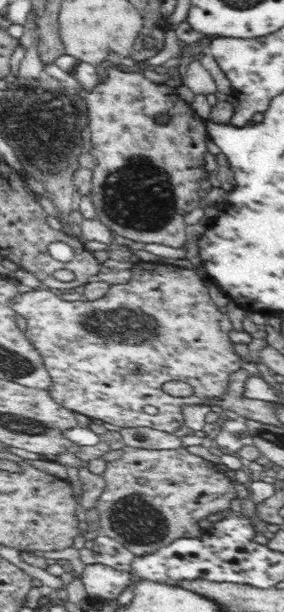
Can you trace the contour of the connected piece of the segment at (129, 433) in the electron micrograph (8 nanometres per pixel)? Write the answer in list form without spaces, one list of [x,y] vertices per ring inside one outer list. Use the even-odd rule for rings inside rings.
[[[125,427],[119,431],[126,445],[148,450],[177,450],[182,448],[182,440],[173,433],[151,427]]]

